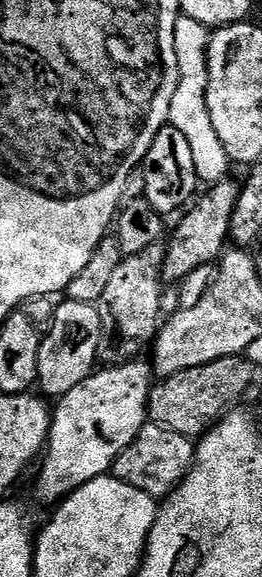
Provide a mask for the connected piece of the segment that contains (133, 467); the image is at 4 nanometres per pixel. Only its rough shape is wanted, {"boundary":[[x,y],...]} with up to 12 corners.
{"boundary":[[152,422],[117,455],[118,480],[164,498],[193,466],[190,437]]}

